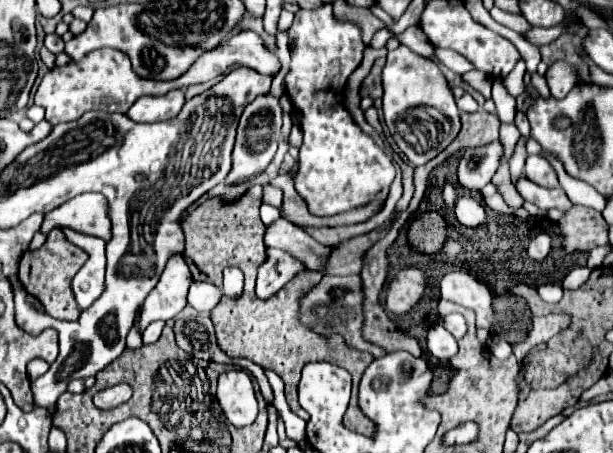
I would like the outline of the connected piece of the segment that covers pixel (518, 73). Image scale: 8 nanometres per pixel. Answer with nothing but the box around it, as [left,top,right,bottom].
[500,58,526,96]

